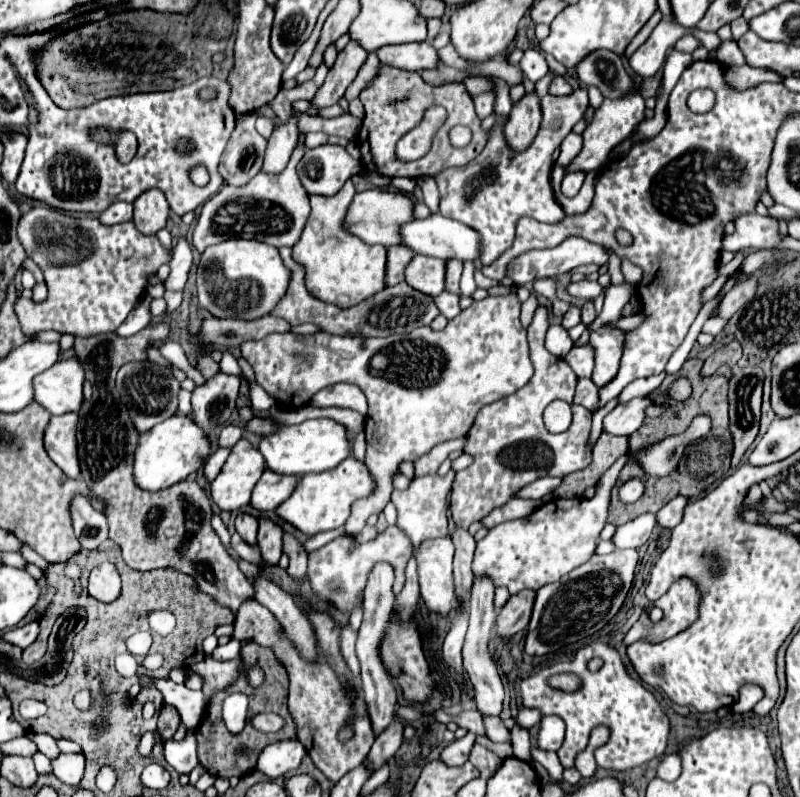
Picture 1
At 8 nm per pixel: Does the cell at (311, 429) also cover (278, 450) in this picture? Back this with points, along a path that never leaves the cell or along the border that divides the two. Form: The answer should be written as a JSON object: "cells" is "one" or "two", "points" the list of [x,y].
{"cells":"one","points":[[282,448]]}

